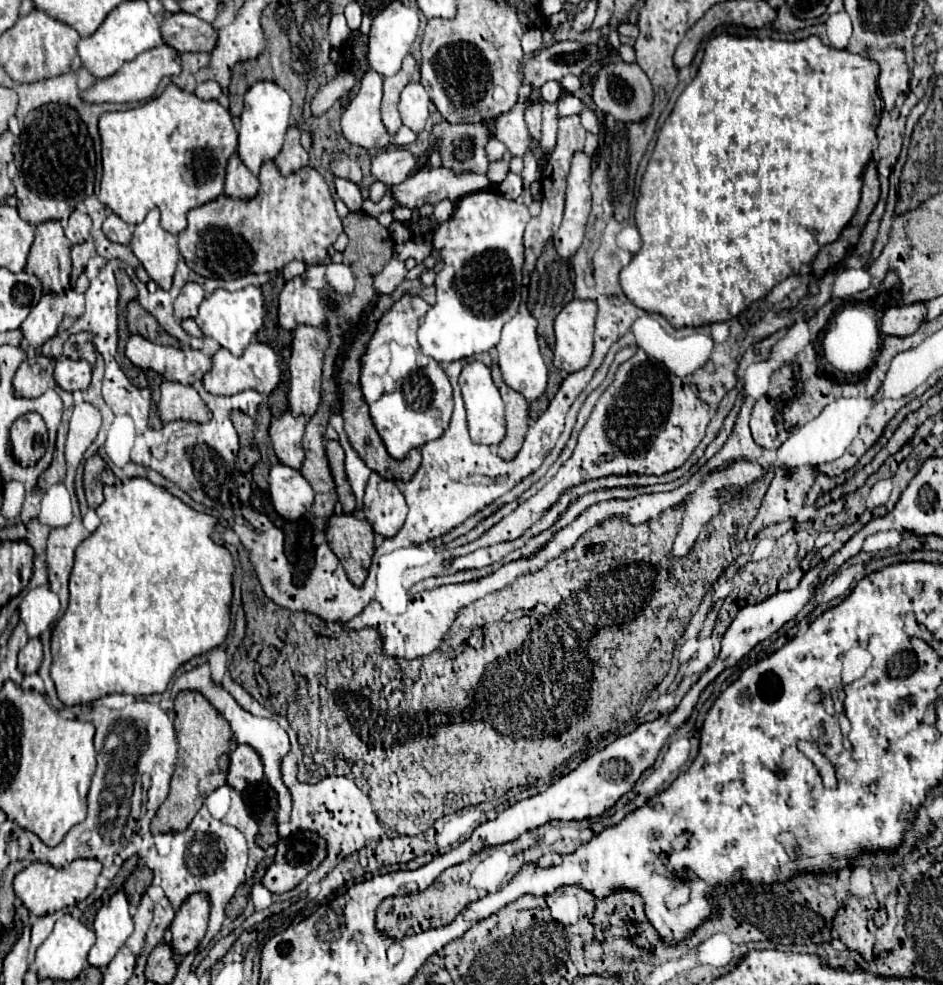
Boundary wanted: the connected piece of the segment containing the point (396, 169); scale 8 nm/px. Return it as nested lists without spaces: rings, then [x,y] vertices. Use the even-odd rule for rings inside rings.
[[[390,149],[374,157],[372,161],[372,175],[388,183],[402,183],[412,171],[416,169],[416,157],[406,149]]]

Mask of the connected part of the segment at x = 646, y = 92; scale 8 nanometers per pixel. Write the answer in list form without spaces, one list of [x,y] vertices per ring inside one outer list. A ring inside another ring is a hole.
[[[618,61],[600,69],[596,85],[592,89],[592,99],[604,115],[612,115],[618,123],[642,123],[652,115],[654,91],[648,77],[636,63],[628,65],[624,61]]]

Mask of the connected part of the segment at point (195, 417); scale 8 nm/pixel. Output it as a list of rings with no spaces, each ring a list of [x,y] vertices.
[[[164,381],[160,389],[162,397],[158,401],[158,415],[164,423],[178,419],[192,423],[208,423],[208,419],[212,419],[212,413],[192,385]]]

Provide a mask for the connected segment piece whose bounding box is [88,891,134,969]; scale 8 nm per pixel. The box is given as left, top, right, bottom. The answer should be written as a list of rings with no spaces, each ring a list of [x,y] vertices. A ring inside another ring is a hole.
[[[124,891],[112,895],[112,899],[100,907],[94,919],[94,931],[96,943],[88,953],[88,963],[96,969],[104,969],[134,931]]]

